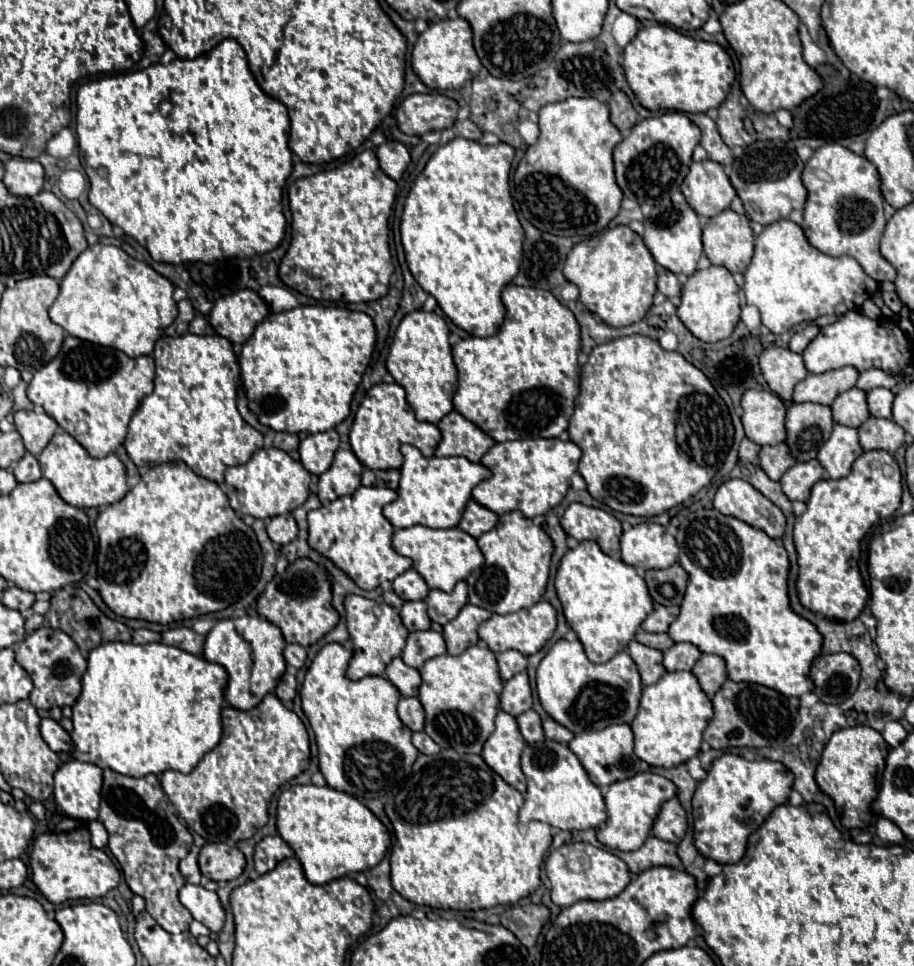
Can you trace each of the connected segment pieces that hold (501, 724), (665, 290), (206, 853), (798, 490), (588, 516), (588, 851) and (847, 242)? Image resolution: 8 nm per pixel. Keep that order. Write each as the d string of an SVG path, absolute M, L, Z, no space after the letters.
M499 711L495 717L495 731L485 741L481 751L483 761L511 787L525 793L525 777L519 767L519 757L525 747L525 741L519 733L515 717Z
M661 265L657 267L657 291L661 291L665 297L679 295L679 291L681 291L681 287L677 283L677 277L671 271L663 269Z
M207 843L201 847L199 853L199 869L205 877L213 879L213 881L231 881L237 879L241 875L245 867L245 857L237 847L229 847L227 843Z
M807 461L793 465L783 477L781 477L781 489L787 495L789 501L807 501L811 487L825 477L823 467L819 461Z
M571 503L561 517L561 527L577 541L595 541L607 555L615 555L619 551L621 523L603 509Z
M571 843L555 849L545 861L545 871L551 881L551 901L559 907L569 907L577 901L601 901L619 895L629 883L627 865L605 849L589 843Z
M829 143L815 149L813 157L805 163L801 179L807 189L807 203L801 223L807 241L825 255L853 257L877 283L895 281L895 269L879 253L885 217L875 165L865 157L851 153L847 147Z

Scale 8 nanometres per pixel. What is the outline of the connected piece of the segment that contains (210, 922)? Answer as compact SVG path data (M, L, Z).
M185 883L179 891L179 901L195 921L203 923L209 931L221 931L225 923L225 911L215 891L207 891L201 885Z

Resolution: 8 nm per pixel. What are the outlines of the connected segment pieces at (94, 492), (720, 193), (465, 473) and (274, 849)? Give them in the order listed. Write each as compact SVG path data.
M57 431L51 443L41 451L39 465L43 477L47 477L57 489L59 497L79 509L91 509L99 505L111 505L125 497L127 493L127 473L117 455L107 455L103 459L89 457L89 453L65 431Z
M709 159L691 163L681 183L681 193L699 217L715 217L725 211L735 197L735 189L723 173L723 167Z
M401 445L403 465L397 489L397 501L383 507L383 515L397 529L425 525L431 529L457 527L463 507L471 499L471 489L483 479L491 477L491 471L481 463L471 463L465 457L423 457L413 445Z
M265 837L257 843L255 847L255 871L257 873L267 873L271 869L275 869L275 865L281 861L281 859L287 859L287 857L293 857L293 849L279 837Z

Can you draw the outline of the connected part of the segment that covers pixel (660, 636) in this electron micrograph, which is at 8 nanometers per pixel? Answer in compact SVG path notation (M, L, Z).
M637 631L635 635L635 641L647 645L647 647L653 647L653 649L659 649L659 651L665 651L673 645L673 641L669 639L667 633L647 633L647 631Z

